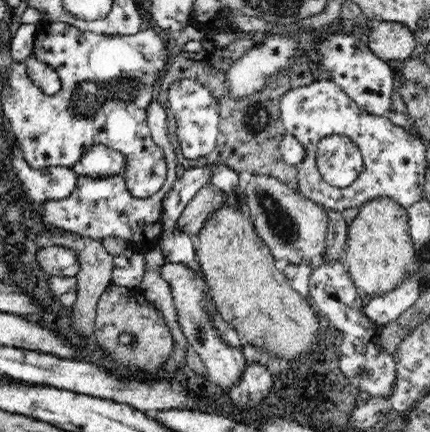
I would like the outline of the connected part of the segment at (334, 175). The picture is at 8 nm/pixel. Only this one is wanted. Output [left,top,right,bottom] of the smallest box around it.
[315,135,363,188]

